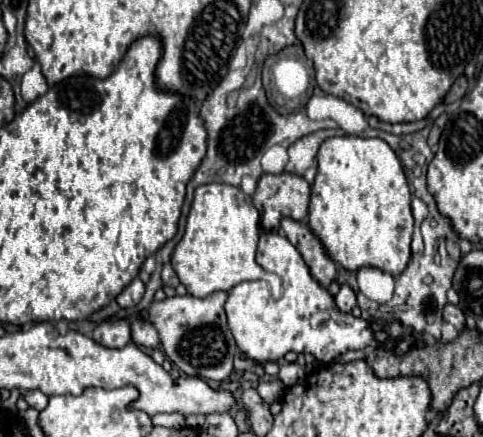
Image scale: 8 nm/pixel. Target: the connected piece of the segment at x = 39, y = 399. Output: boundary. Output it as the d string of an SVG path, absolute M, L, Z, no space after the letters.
M30 390L30 392L26 392L26 394L24 394L24 398L26 398L26 402L28 402L32 408L36 408L38 412L40 412L40 410L44 410L44 408L46 408L46 404L48 404L48 396L46 396L46 394L42 394L40 390Z

